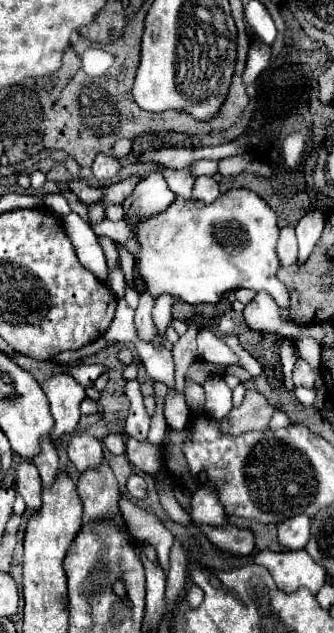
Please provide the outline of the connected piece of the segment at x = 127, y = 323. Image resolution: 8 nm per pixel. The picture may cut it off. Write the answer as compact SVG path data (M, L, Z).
M124 298L117 300L117 308L115 317L105 333L105 337L109 341L117 341L117 343L135 343L137 337L137 329L134 323L135 311L131 309Z

